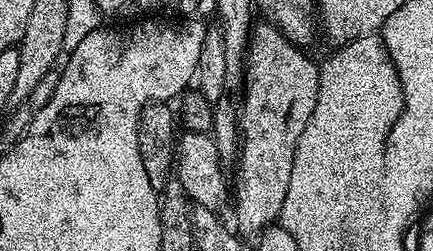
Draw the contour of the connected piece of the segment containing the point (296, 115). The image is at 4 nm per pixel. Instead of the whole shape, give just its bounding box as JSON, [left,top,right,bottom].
[234,20,320,235]

